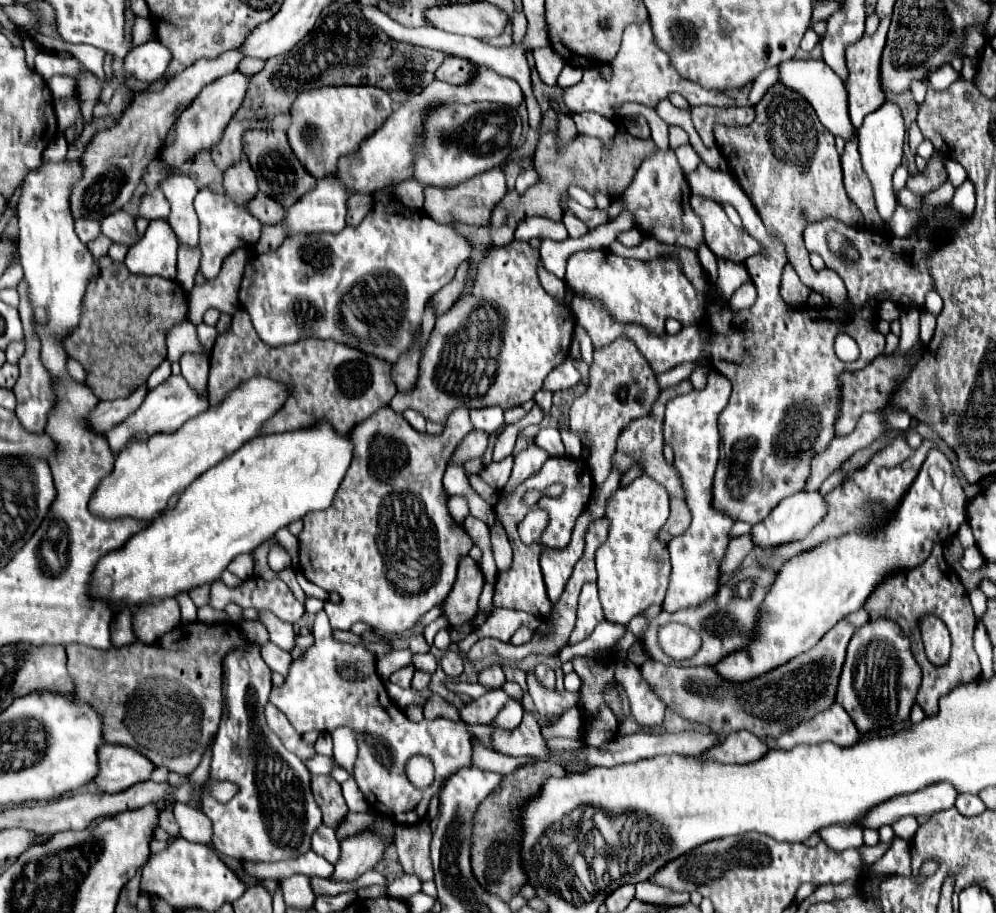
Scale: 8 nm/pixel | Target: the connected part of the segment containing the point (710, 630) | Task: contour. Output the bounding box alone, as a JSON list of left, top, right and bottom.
[642,565,776,667]

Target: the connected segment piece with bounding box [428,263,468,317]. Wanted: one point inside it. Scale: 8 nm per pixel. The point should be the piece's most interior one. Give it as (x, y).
(444, 299)

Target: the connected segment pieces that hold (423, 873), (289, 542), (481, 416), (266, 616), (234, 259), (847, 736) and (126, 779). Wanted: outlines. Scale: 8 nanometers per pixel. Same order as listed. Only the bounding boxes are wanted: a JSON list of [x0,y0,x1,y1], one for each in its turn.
[[394,821,434,879],[275,527,299,570],[470,407,504,433],[258,611,294,651],[188,249,248,325],[766,703,860,749],[94,745,154,793]]

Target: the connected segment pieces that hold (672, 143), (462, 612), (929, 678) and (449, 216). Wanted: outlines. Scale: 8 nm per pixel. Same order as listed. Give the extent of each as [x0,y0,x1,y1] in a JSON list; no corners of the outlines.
[[669,126,689,149],[442,557,484,627],[862,543,980,715],[424,167,506,225]]

